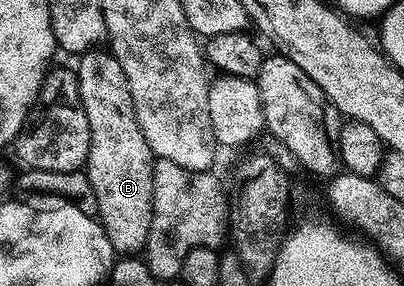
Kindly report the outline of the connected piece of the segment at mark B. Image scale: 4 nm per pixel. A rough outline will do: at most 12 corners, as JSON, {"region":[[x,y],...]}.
{"region":[[77,59],[84,172],[115,255],[145,251],[155,157],[124,68]]}

